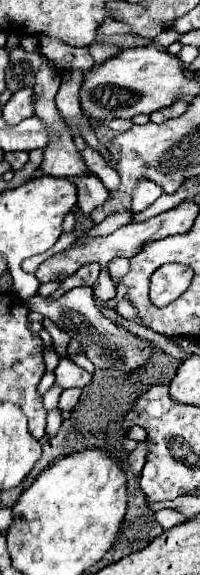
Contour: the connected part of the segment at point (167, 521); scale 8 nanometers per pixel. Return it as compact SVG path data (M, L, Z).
M160 509L154 513L154 517L164 529L172 529L174 525L180 525L184 521L184 515L176 509Z

